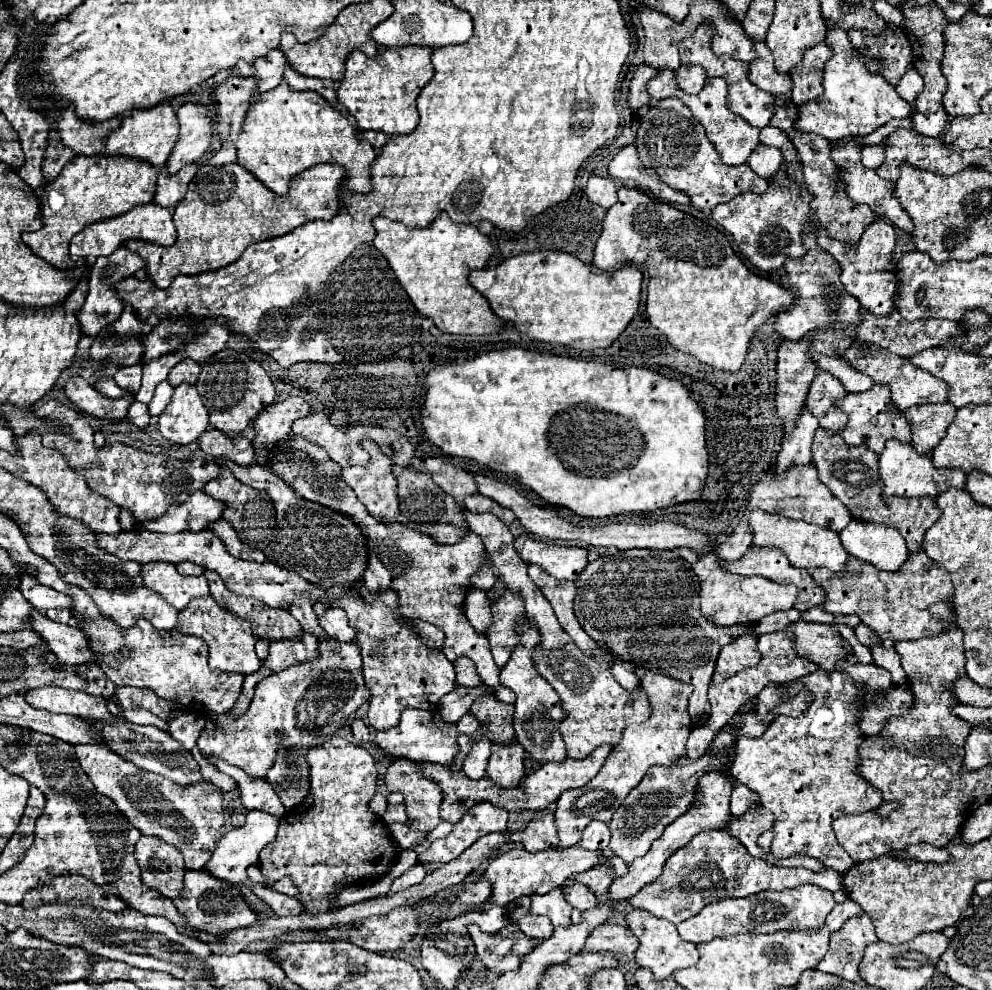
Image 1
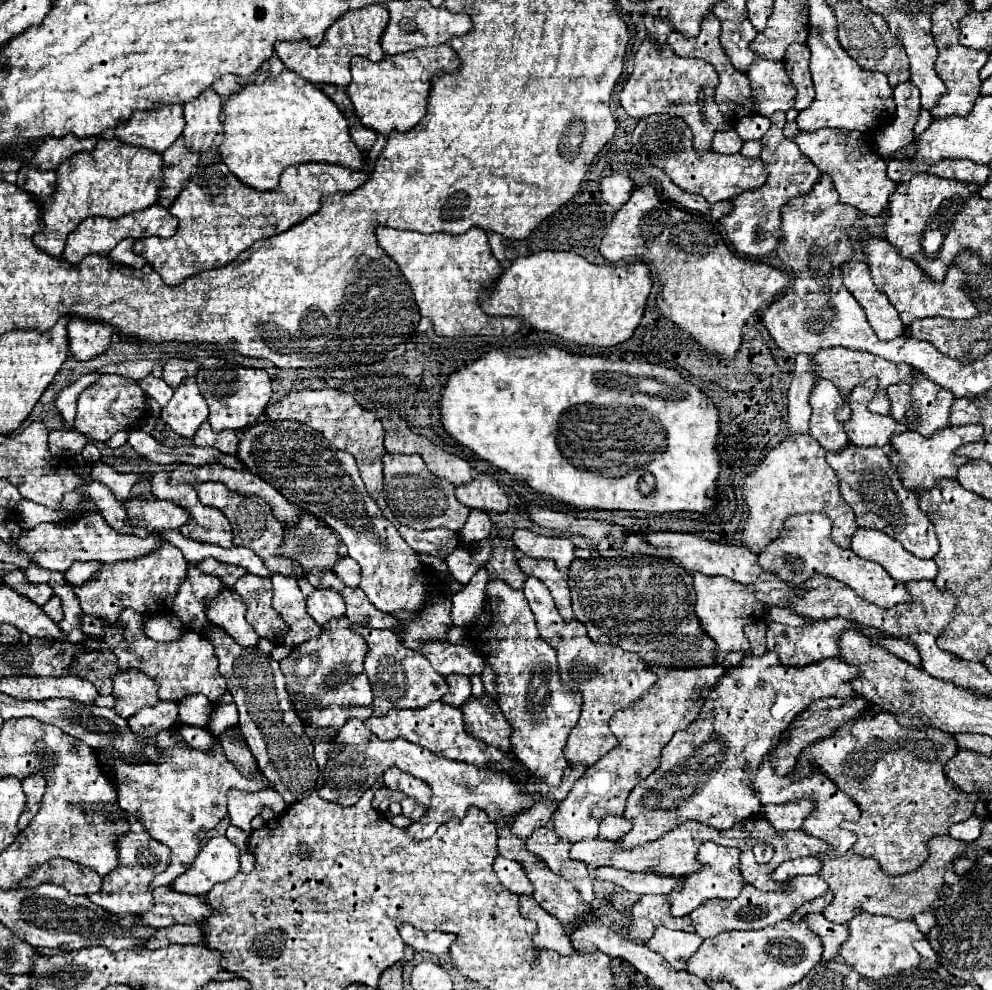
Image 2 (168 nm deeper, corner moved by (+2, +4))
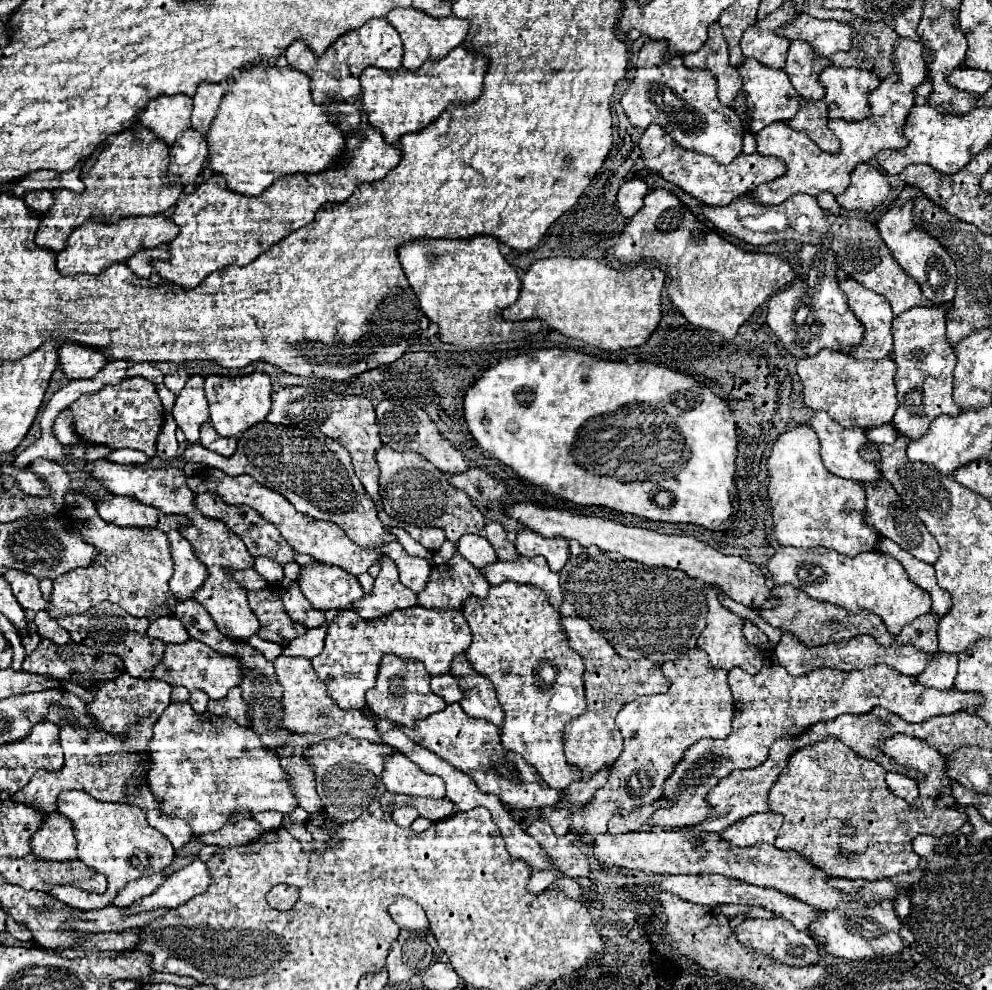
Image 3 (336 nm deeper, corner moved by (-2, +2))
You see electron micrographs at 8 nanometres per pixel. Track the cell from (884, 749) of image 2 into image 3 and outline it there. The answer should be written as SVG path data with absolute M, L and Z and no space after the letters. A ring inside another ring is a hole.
M903 734L891 736L877 748L895 764L903 768L913 768L925 774L925 778L917 782L919 798L913 804L895 796L887 788L885 784L887 770L879 762L867 760L861 754L847 748L837 738L831 740L831 736L827 736L825 740L813 742L801 748L799 752L793 752L787 768L783 768L779 780L775 782L775 788L771 788L771 812L777 812L783 816L783 826L777 834L775 846L781 850L797 850L799 854L809 858L815 866L823 868L829 876L841 876L841 878L853 878L853 880L857 878L879 880L879 878L893 878L897 874L911 872L919 866L919 854L915 854L913 850L915 836L929 834L929 836L941 838L945 834L957 832L967 822L967 814L959 810L957 800L949 792L949 778L945 774L945 756L937 748L929 746L925 740L917 740ZM843 824L853 826L857 830L855 836L841 836L839 828ZM841 852L853 852L857 854L857 858L847 862L841 856Z

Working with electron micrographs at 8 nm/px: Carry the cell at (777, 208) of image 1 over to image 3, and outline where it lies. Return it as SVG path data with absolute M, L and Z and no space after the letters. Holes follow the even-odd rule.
M901 38L899 44L895 46L895 68L899 68L897 76L891 76L891 80L881 82L881 86L875 92L871 92L869 96L871 116L857 122L829 120L829 128L841 140L841 150L837 156L821 152L817 144L809 140L807 134L793 130L783 120L769 124L761 132L757 132L757 152L763 156L775 156L783 160L787 166L787 172L779 176L777 180L755 188L751 196L759 200L759 204L763 206L781 204L785 198L791 198L799 192L811 194L811 196L817 196L819 192L831 192L839 196L849 186L849 174L857 164L873 160L881 150L907 148L907 138L903 130L905 130L905 122L907 122L909 110L913 108L913 98L915 98L911 88L919 86L927 76L927 68L923 62L923 46L913 40Z

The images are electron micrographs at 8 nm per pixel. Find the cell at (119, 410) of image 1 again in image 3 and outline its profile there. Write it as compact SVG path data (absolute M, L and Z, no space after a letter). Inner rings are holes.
M143 376L123 378L115 386L105 386L95 394L85 394L71 406L75 430L89 444L105 444L111 448L133 448L155 456L155 440L165 422L165 410L157 396L155 384Z

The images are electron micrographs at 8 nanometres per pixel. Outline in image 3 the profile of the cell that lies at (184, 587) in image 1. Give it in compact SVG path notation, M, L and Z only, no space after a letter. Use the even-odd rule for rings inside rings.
M77 492L67 496L67 506L75 506L75 510L69 512L73 524L79 528L83 540L89 540L89 544L93 544L101 556L97 556L93 566L69 570L53 580L51 608L47 610L49 616L59 618L67 614L83 614L101 602L119 604L131 616L145 616L149 620L173 614L177 600L169 590L173 560L167 534L155 528L121 528L105 522L97 514L95 504Z

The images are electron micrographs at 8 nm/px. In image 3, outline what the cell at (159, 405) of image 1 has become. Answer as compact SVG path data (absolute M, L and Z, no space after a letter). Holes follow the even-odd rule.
M93 444L93 446L89 446L89 448L87 448L85 460L95 462L95 460L99 460L99 458L107 458L111 452L113 452L113 450L111 450L111 448L107 448L107 446L103 446L103 444Z

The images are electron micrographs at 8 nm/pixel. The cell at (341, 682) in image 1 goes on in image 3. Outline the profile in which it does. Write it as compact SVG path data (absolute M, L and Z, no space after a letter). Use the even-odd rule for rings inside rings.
M415 606L403 612L393 612L381 620L363 620L353 610L343 610L327 626L325 648L319 656L311 658L311 664L325 684L327 694L343 710L363 708L365 692L375 686L377 666L381 656L397 654L401 658L413 658L425 664L433 676L447 674L457 654L463 654L471 644L471 632L461 610L455 608L423 608Z

